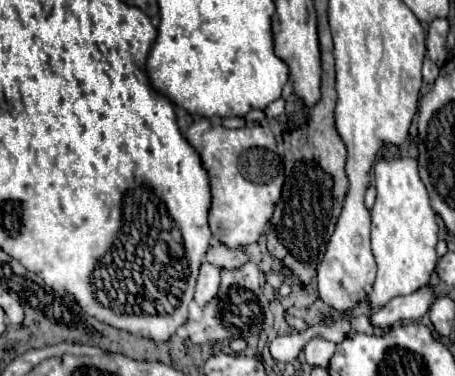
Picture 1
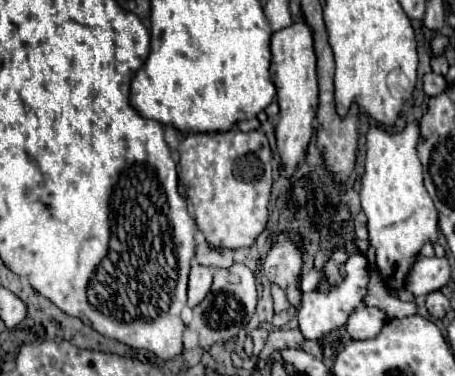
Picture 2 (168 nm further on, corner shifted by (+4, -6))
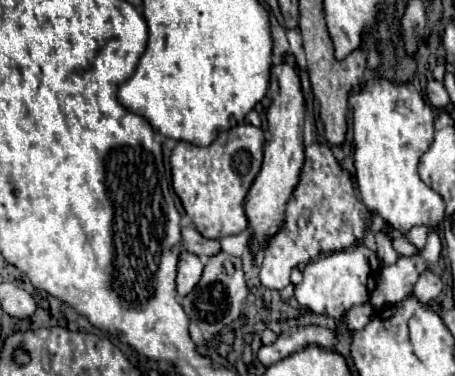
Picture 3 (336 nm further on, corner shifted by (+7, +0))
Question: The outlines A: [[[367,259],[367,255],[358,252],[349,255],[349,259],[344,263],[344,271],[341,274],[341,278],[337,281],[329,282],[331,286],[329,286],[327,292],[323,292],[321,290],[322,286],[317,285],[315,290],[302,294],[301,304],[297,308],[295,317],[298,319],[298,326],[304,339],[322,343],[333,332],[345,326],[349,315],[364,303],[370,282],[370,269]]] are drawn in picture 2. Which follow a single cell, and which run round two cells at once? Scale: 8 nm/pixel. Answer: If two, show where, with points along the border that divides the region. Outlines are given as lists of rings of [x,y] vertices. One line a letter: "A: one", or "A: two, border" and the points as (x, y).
A: one

